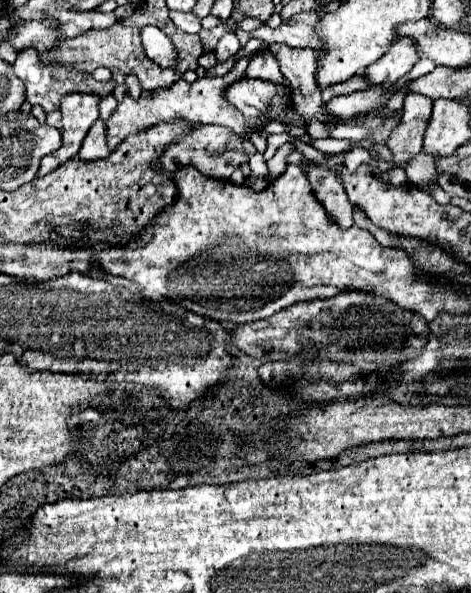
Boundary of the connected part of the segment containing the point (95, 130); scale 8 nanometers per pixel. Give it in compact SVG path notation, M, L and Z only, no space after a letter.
M99 118L87 132L81 152L77 156L81 160L99 160L109 154L111 154L111 150L107 148L107 126L105 126L105 120Z

